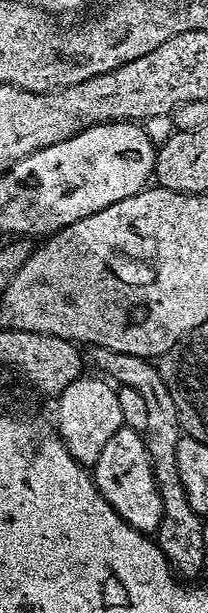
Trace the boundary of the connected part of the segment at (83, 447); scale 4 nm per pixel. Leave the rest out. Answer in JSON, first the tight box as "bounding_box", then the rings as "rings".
{"bounding_box":[56,377,124,469],"rings":[[[83,377],[72,381],[72,385],[65,387],[56,397],[58,403],[56,434],[68,449],[68,453],[72,453],[74,460],[87,469],[93,468],[104,445],[108,445],[112,433],[116,433],[124,426],[117,390],[105,378],[97,378]]]}

